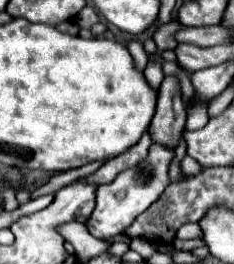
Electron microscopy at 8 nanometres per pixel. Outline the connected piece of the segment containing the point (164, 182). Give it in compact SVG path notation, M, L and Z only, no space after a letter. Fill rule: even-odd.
M153 143L149 147L149 155L147 159L143 159L143 165L137 163L125 171L121 171L111 183L99 185L97 189L97 207L93 211L93 215L87 221L87 229L91 235L95 235L97 239L105 239L105 237L113 237L113 235L121 235L137 217L139 213L147 211L151 203L155 203L161 193L165 191L165 187L169 185L169 165L175 157L175 151Z

